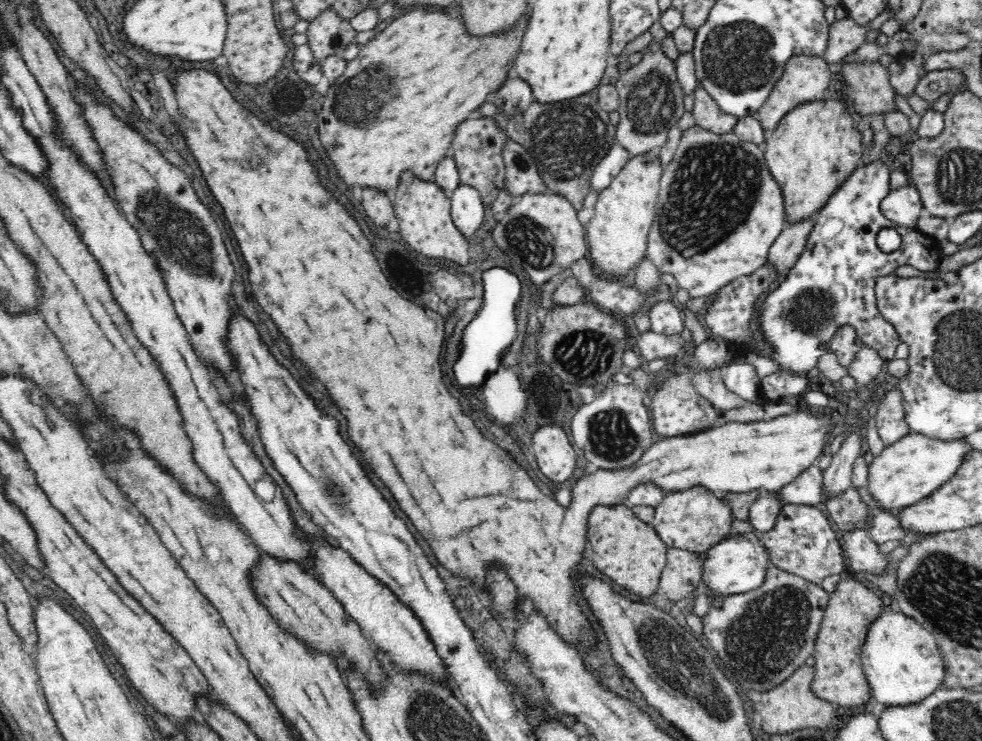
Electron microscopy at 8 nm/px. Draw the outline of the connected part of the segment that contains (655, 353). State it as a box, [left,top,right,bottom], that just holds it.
[635,329,684,360]

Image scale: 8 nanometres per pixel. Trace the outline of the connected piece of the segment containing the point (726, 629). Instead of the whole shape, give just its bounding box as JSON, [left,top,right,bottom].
[701,565,830,692]

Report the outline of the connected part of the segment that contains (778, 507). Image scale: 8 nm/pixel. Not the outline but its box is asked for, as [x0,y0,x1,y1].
[748,492,783,534]

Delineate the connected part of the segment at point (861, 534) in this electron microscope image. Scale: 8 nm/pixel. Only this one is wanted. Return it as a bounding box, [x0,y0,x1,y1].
[842,530,893,576]

